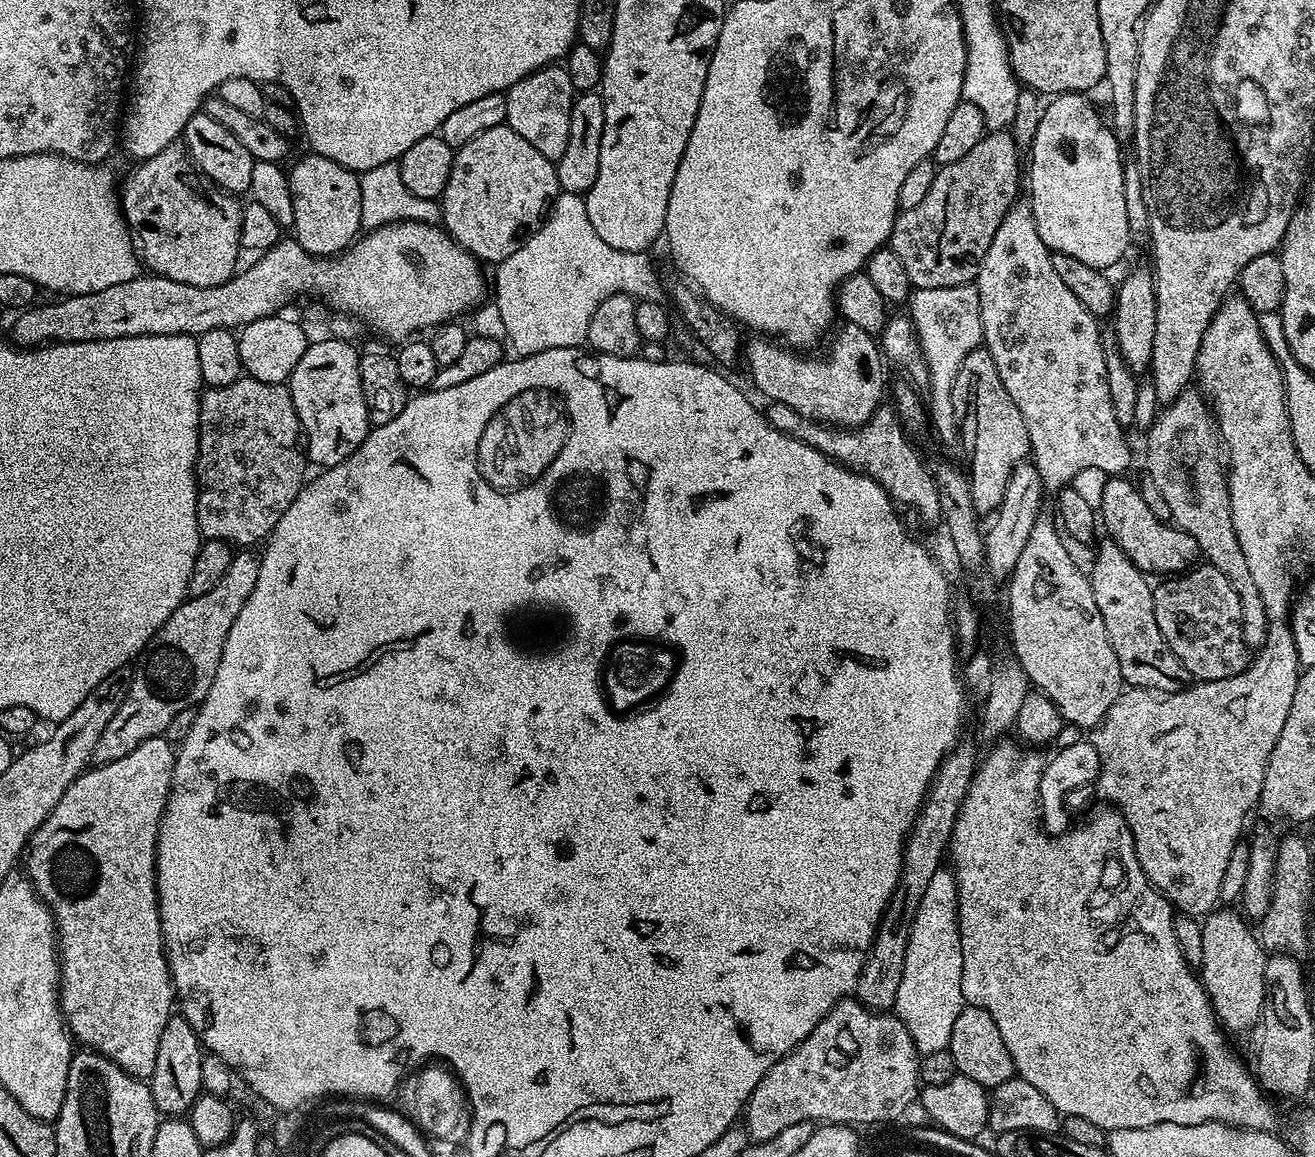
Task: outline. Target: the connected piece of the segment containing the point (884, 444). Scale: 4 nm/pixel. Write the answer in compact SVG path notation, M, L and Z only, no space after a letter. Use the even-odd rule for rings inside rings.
M777 400L771 401L767 407L763 409L763 413L770 426L774 426L774 430L782 430L782 434L814 446L814 450L826 454L845 468L877 480L897 505L905 504L908 508L916 508L917 514L926 523L936 524L940 520L939 492L936 489L933 469L924 465L919 450L908 441L909 433L891 407L877 408L862 427L854 429L836 428L832 424L820 424L816 420L802 418L798 410L793 410Z

